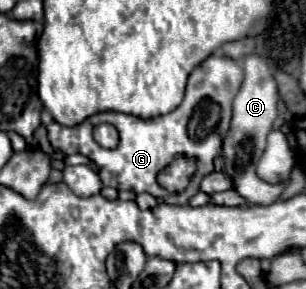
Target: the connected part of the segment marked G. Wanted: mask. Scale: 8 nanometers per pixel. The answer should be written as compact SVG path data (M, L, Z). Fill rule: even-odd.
M209 56L201 66L197 66L191 72L183 102L167 116L159 116L153 120L139 120L127 114L101 112L73 128L51 122L47 126L49 142L53 144L53 148L63 150L65 154L83 154L91 158L101 168L99 176L105 186L111 186L115 190L133 190L135 194L149 192L155 198L161 196L169 204L187 204L187 200L199 192L201 178L213 172L213 160L215 156L221 154L221 144L231 124L233 98L239 92L241 84L243 84L243 68L239 62L225 56ZM105 122L113 124L119 132L119 146L115 150L101 148L93 138L93 128ZM179 156L195 160L197 170L183 192L169 192L163 186L159 186L157 176L161 174L163 164L171 164Z

